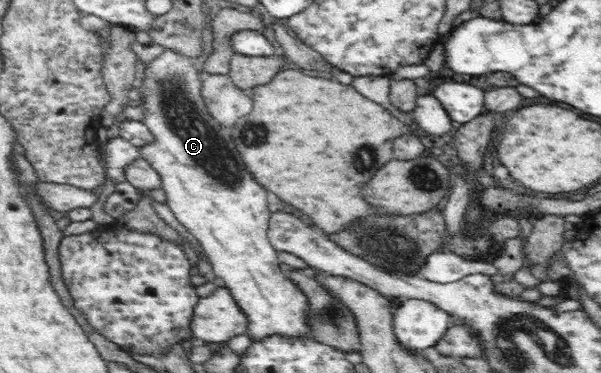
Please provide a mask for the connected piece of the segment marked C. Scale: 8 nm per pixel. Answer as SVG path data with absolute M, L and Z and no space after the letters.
M165 48L156 59L144 68L144 82L138 88L139 98L134 104L144 107L142 122L154 134L154 143L138 147L144 158L160 175L166 205L188 232L200 242L212 264L213 273L221 285L231 293L242 314L248 318L246 334L253 341L270 335L285 339L310 336L308 298L280 268L278 251L268 238L271 212L268 209L267 191L250 175L243 159L234 147L230 130L222 127L209 113L201 94L200 72L194 61L177 51Z

